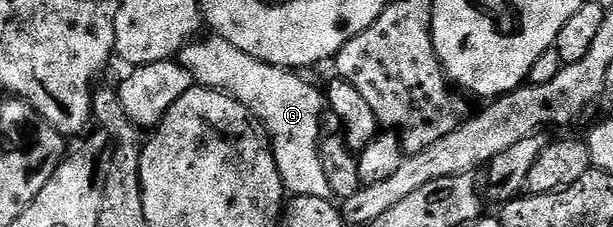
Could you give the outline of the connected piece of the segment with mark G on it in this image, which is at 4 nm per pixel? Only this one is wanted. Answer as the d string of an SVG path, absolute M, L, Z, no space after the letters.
M213 37L210 43L200 43L185 47L179 56L179 62L191 73L194 84L234 95L247 105L247 109L251 109L275 144L281 180L290 196L330 198L333 190L319 159L323 138L321 114L327 111L327 99L322 88L320 91L312 87L301 76L304 74L296 70L276 67L243 53L243 49L231 45L231 41L226 39Z

